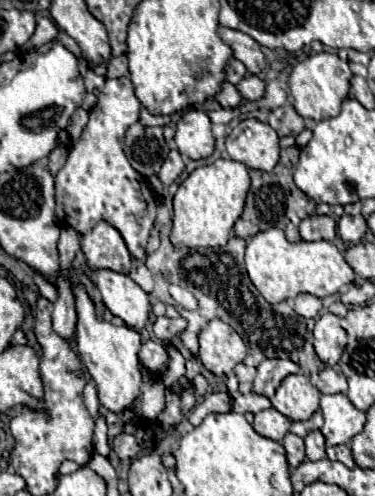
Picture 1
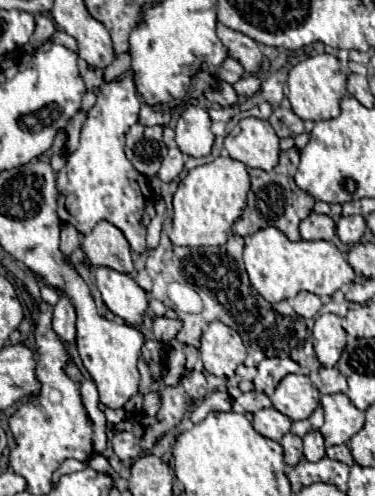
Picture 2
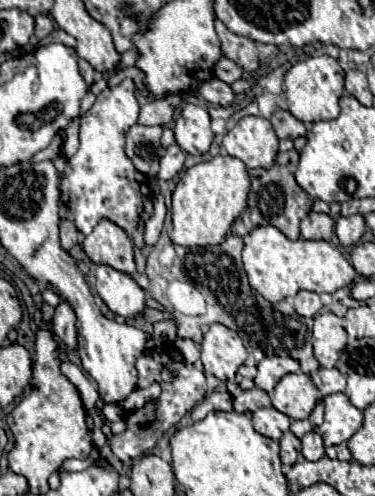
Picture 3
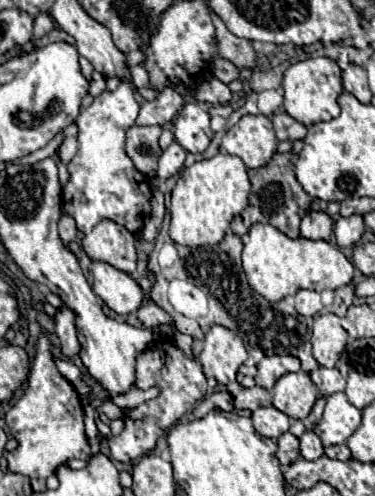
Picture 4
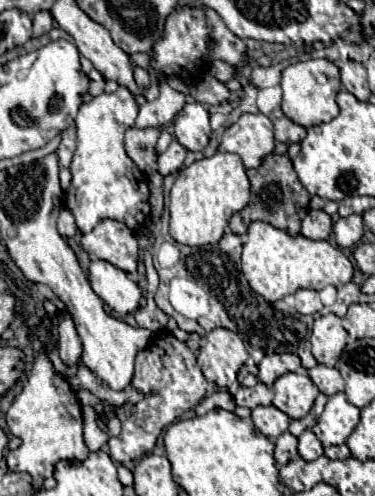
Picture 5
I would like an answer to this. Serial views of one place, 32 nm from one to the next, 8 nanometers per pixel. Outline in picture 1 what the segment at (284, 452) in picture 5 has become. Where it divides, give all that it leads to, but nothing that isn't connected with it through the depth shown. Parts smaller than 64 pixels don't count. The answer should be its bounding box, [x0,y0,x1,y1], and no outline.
[284,434,306,470]

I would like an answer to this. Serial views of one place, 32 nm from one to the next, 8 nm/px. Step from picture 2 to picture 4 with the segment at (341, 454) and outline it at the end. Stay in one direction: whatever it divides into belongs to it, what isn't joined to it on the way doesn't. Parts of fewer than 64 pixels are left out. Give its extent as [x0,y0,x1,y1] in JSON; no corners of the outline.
[326,444,352,460]

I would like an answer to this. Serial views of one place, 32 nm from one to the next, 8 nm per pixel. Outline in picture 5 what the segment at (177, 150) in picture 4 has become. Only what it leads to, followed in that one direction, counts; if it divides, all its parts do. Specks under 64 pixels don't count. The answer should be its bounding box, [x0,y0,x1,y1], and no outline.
[158,140,186,176]

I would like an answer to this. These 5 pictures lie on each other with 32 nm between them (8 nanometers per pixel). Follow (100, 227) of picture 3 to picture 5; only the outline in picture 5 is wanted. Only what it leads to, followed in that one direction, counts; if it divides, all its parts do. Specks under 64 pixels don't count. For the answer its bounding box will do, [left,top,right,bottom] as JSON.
[82,220,138,274]

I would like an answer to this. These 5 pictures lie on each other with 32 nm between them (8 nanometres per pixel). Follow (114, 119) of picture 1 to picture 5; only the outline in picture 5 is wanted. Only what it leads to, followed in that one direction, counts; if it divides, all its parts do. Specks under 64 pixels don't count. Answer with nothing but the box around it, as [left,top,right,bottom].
[64,86,150,234]

